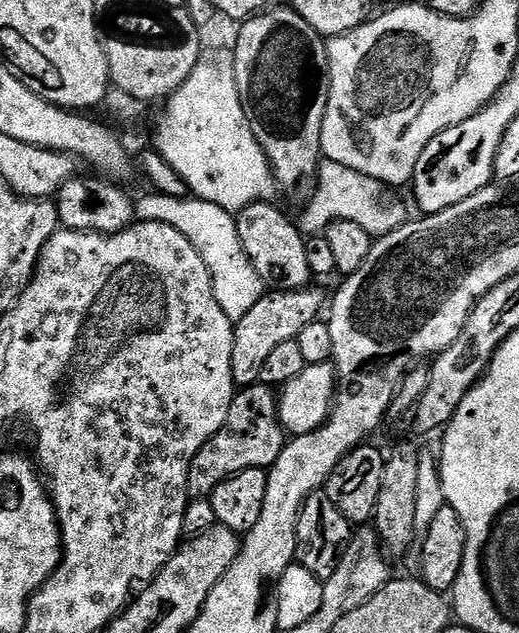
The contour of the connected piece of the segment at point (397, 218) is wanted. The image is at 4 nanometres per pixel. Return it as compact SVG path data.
M323 161L319 165L319 181L309 202L302 208L303 216L297 223L304 232L323 233L333 221L353 221L373 237L388 235L408 222L409 214L399 203L393 203L388 188L373 177L359 175L349 165L337 165L337 161Z

